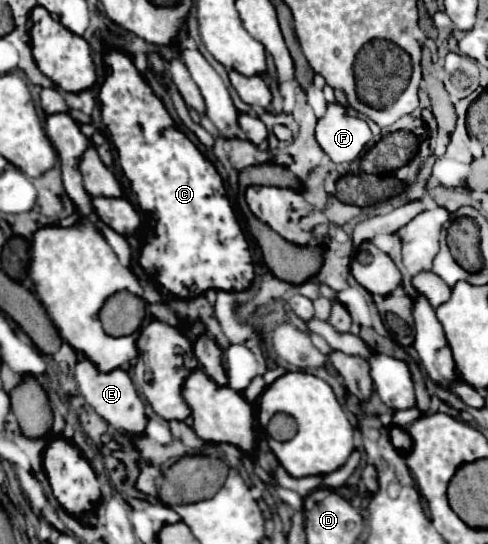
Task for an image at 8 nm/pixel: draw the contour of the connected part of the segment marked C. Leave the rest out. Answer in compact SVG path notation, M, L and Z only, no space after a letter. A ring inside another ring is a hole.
M106 47L104 63L108 67L108 75L98 93L102 121L106 123L110 137L118 149L120 167L124 175L130 179L130 185L138 195L140 209L154 221L148 241L140 253L140 265L158 283L162 291L168 291L180 299L198 297L208 289L244 291L254 277L252 257L216 167L174 125L164 103L160 101L160 97L156 97L156 93L142 77L142 73L136 69L128 53Z

